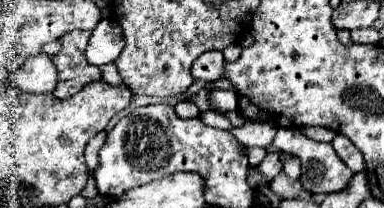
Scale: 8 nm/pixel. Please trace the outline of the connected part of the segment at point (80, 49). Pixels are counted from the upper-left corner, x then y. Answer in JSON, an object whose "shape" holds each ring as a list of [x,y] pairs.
{"shape":[[[74,30],[60,38],[60,52],[50,56],[52,64],[58,70],[58,84],[54,88],[56,98],[70,98],[80,92],[86,84],[102,80],[102,70],[88,64],[86,46],[90,40],[88,30]]]}

